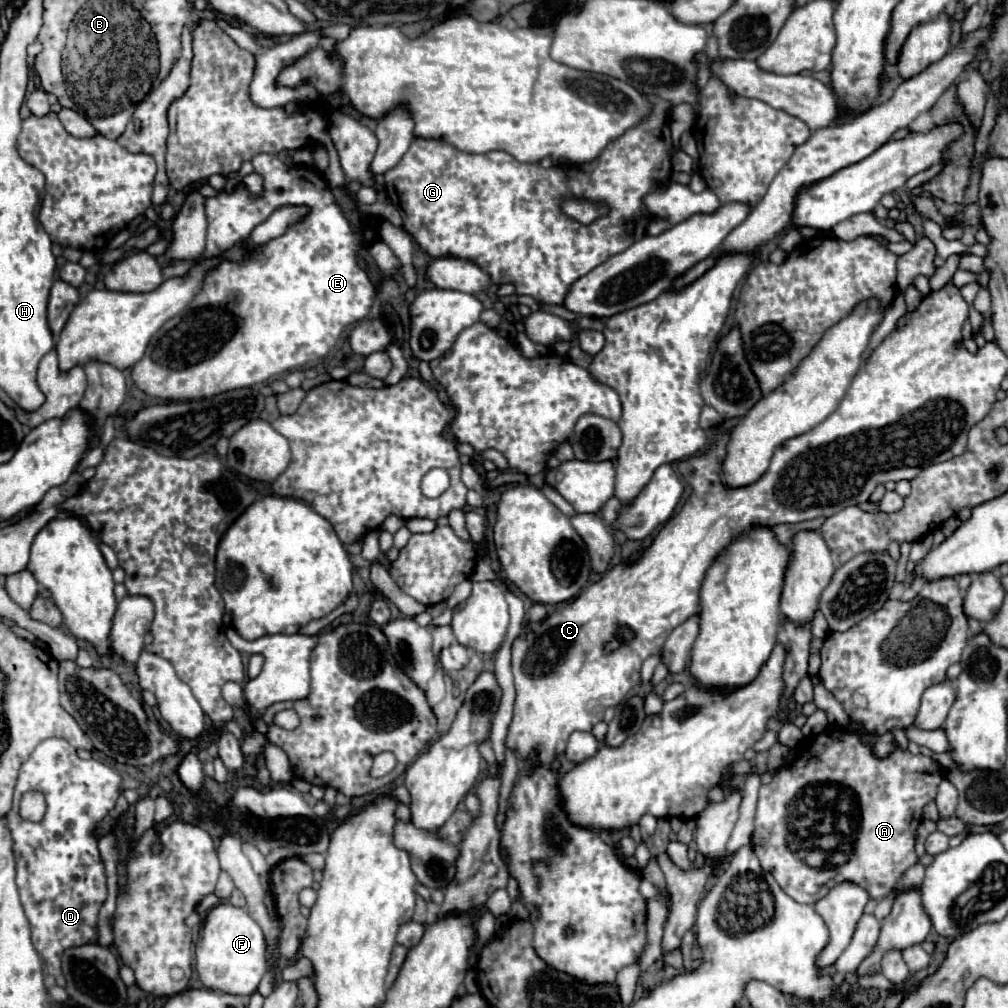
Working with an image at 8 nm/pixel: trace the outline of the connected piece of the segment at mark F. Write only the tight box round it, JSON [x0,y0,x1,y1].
[196,903,266,995]

